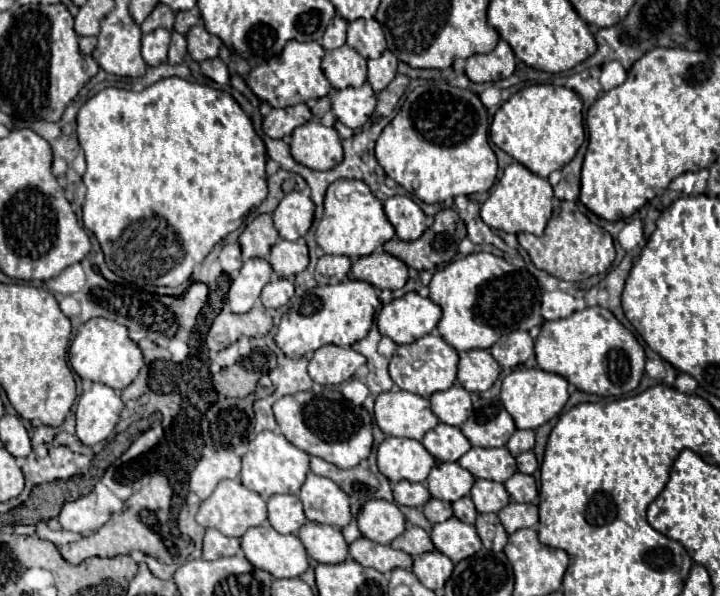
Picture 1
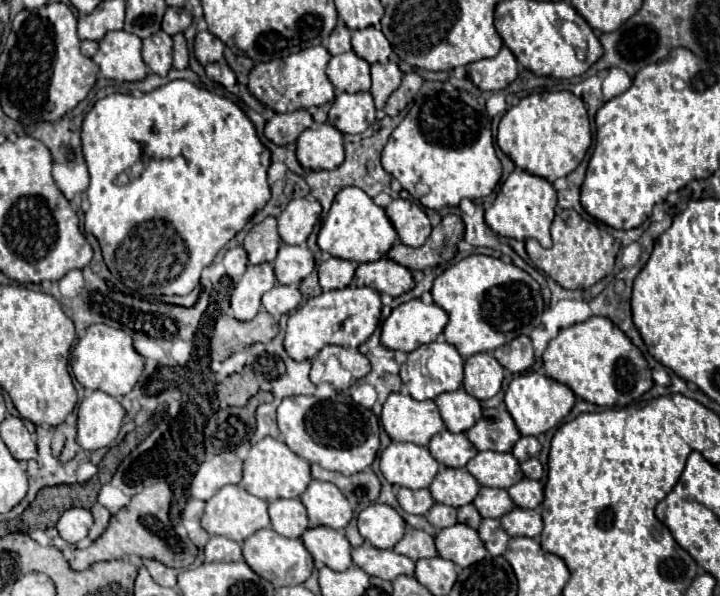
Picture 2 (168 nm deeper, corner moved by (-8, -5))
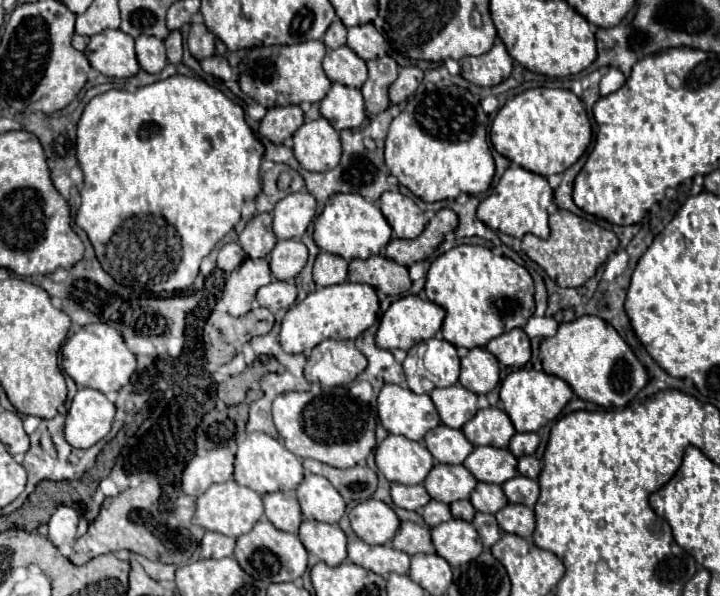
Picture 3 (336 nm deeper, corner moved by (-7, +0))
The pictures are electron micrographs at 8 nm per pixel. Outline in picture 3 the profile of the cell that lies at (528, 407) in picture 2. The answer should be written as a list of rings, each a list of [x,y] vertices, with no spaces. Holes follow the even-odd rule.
[[[518,369],[510,373],[500,385],[500,401],[518,433],[538,431],[546,423],[554,421],[564,409],[564,405],[570,401],[570,397],[572,397],[572,389],[566,381],[534,369]]]

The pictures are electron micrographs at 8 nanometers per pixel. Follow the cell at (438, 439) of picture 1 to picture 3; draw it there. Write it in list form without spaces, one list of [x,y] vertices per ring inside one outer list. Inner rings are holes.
[[[442,423],[426,433],[424,445],[436,461],[446,465],[460,465],[474,451],[472,443],[460,429],[446,427]]]

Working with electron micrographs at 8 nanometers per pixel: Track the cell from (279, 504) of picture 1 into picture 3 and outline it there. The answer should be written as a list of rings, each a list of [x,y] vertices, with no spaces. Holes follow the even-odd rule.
[[[276,491],[276,493],[266,493],[262,497],[266,517],[270,523],[288,533],[298,533],[298,527],[302,523],[302,511],[298,507],[298,501],[294,499],[294,491]]]

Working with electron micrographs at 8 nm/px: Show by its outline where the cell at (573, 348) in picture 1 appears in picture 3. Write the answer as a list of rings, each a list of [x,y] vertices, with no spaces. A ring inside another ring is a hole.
[[[582,315],[570,323],[560,323],[558,333],[540,345],[542,367],[548,375],[564,379],[574,393],[600,407],[626,407],[646,385],[648,373],[630,351],[626,341],[600,317]]]

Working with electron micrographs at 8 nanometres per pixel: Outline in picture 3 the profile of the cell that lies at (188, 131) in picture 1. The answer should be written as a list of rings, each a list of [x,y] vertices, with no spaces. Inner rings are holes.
[[[172,75],[168,79],[156,81],[152,85],[136,88],[134,85],[125,81],[124,86],[120,89],[110,89],[102,95],[96,95],[86,107],[84,113],[78,121],[78,139],[76,139],[76,159],[78,165],[84,173],[84,187],[80,189],[82,203],[76,211],[76,223],[82,227],[96,251],[96,257],[102,265],[102,269],[114,277],[116,283],[130,287],[134,291],[150,291],[150,293],[172,293],[172,291],[182,291],[190,287],[198,275],[200,261],[214,249],[214,245],[240,221],[240,211],[244,201],[254,199],[262,185],[258,177],[260,161],[264,155],[264,145],[254,137],[252,129],[244,121],[244,111],[240,105],[230,101],[222,91],[216,87],[210,87],[202,79],[194,77],[184,77],[184,75]]]

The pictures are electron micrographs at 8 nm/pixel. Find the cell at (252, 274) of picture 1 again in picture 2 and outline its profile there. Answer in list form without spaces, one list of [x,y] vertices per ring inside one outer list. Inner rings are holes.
[[[249,264],[243,278],[231,294],[231,310],[237,320],[253,320],[261,308],[261,296],[275,286],[275,272],[271,264]]]

